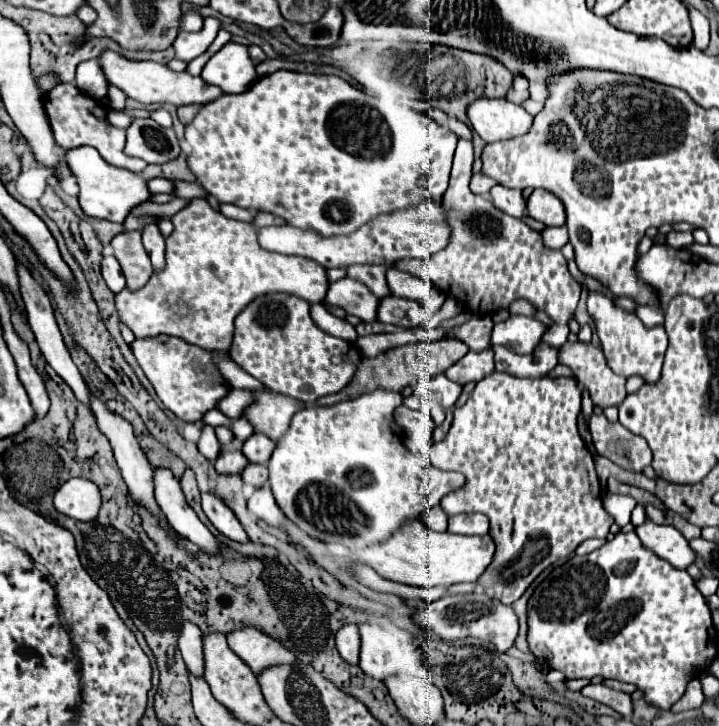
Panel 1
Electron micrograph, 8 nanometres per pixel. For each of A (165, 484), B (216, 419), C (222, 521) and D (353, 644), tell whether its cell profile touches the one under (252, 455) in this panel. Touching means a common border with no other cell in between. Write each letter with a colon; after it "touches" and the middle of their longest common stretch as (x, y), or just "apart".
A: apart
B: apart
C: apart
D: apart

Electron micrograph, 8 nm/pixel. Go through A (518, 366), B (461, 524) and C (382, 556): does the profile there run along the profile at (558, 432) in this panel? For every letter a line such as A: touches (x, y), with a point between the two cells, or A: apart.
A: touches (520, 376)
B: touches (479, 512)
C: touches (493, 557)

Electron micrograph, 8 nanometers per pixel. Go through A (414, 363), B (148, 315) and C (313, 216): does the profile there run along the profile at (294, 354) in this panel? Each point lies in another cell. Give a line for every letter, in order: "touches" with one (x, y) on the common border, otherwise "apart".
A: touches (344, 386)
B: touches (257, 297)
C: apart

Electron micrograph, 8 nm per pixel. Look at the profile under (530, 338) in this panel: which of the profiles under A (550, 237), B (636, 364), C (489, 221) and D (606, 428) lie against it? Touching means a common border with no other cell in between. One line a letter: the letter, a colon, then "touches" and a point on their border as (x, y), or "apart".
A: apart
B: apart
C: touches (544, 334)
D: apart

